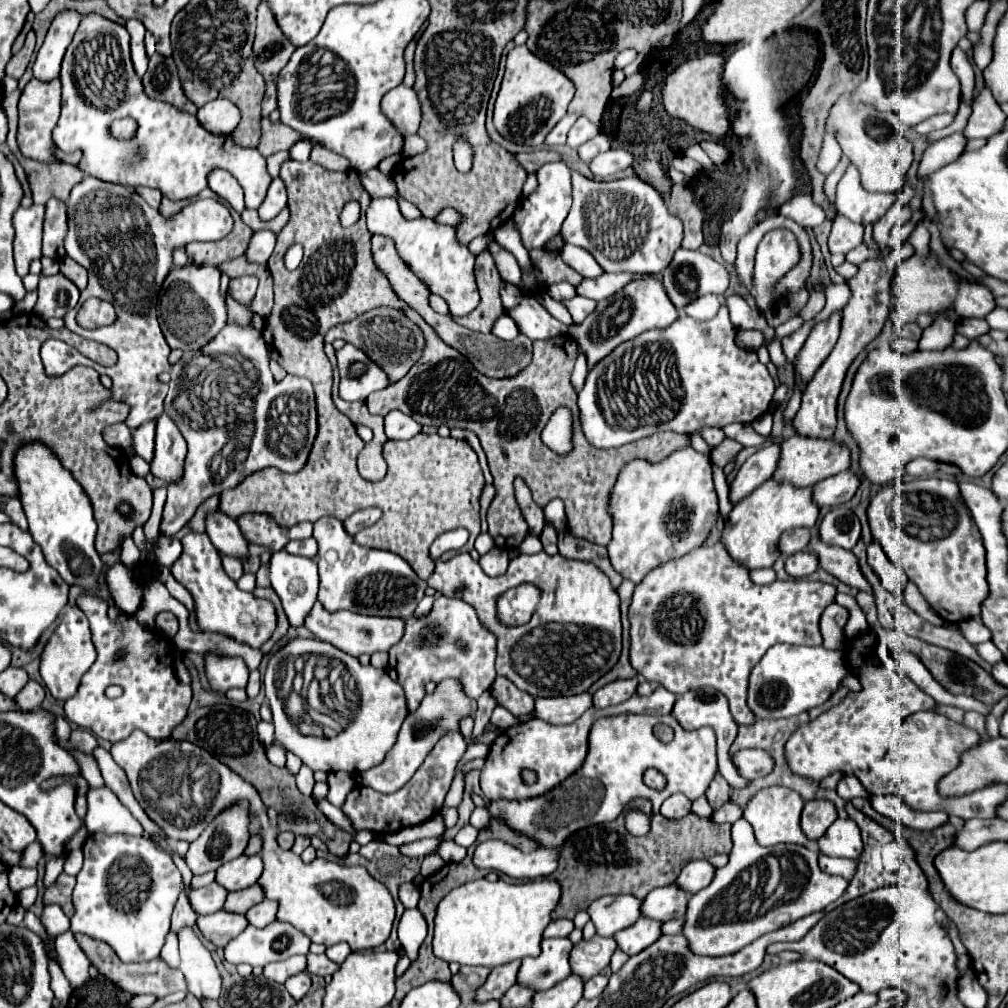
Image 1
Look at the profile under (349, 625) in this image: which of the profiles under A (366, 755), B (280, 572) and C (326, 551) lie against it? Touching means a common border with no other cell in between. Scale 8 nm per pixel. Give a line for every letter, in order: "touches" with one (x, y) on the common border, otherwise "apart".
A: touches (336, 647)
B: touches (308, 612)
C: touches (358, 612)

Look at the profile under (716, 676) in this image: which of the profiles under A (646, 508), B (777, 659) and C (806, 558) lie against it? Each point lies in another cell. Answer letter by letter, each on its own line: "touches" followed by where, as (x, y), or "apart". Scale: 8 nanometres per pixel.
A: touches (666, 562)
B: touches (757, 663)
C: touches (799, 577)

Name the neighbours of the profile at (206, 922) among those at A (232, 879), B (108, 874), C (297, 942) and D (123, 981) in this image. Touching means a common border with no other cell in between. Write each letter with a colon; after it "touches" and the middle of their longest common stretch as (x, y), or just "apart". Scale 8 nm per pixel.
A: apart
B: apart
C: touches (237, 935)
D: apart

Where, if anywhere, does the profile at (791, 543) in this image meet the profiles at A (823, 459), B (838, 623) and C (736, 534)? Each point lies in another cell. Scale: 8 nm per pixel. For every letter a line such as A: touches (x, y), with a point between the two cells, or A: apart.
A: apart
B: apart
C: touches (788, 530)

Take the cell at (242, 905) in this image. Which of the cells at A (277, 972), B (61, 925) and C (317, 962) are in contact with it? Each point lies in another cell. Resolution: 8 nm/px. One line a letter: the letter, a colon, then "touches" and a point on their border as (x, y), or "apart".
A: apart
B: apart
C: apart

